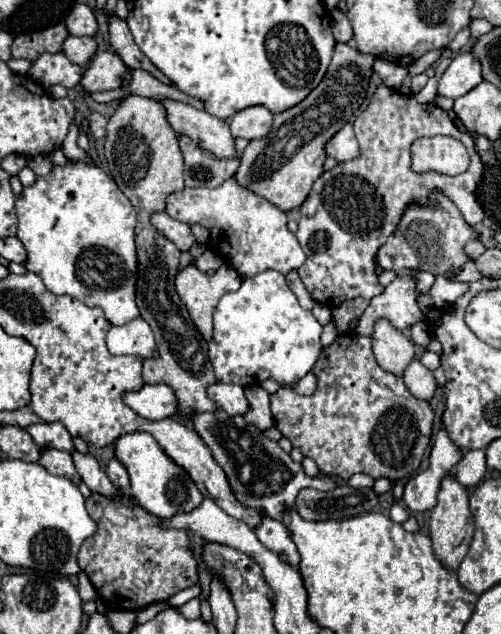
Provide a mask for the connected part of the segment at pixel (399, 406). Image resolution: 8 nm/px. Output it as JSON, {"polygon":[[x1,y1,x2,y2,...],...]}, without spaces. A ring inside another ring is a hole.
{"polygon":[[356,332,338,336,330,346,322,348,318,362,312,368,312,374,318,382,312,396,298,396,292,388,282,386,274,396,270,396,270,402,276,428,292,442,292,446,300,448,304,456,312,458,322,474,336,476,348,482,352,474,362,472,372,478,388,478,390,482,396,482,410,478,418,472,424,450,430,444,434,412,426,400,414,398,408,392,400,376,386,372,376,364,376,358,372,356,372,340,368,336,360,336],[374,386,382,386,382,392,386,390,388,396,370,400]]}

